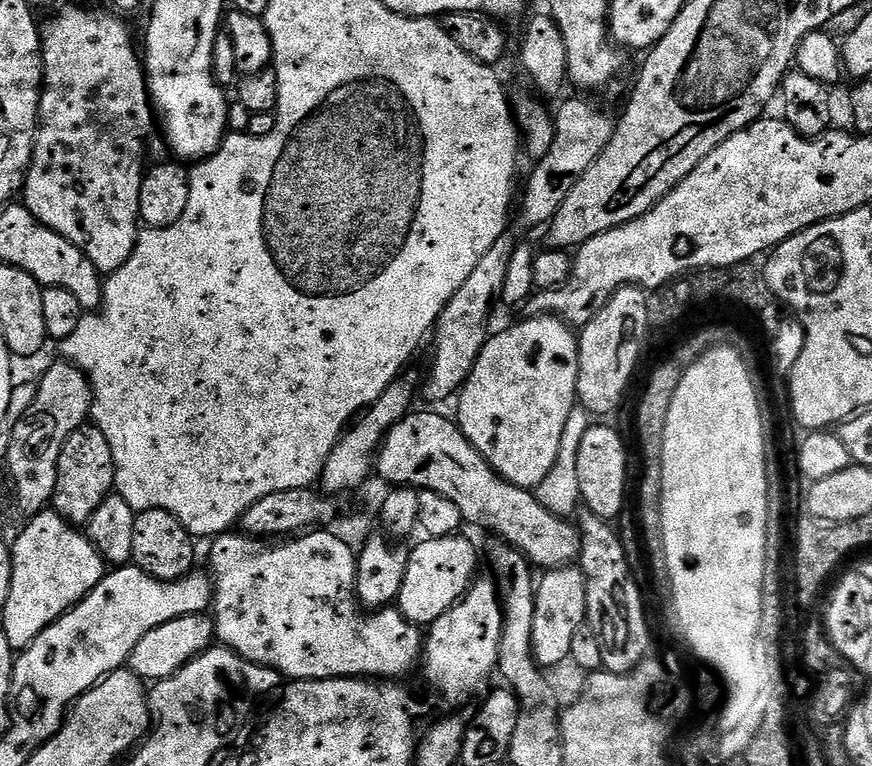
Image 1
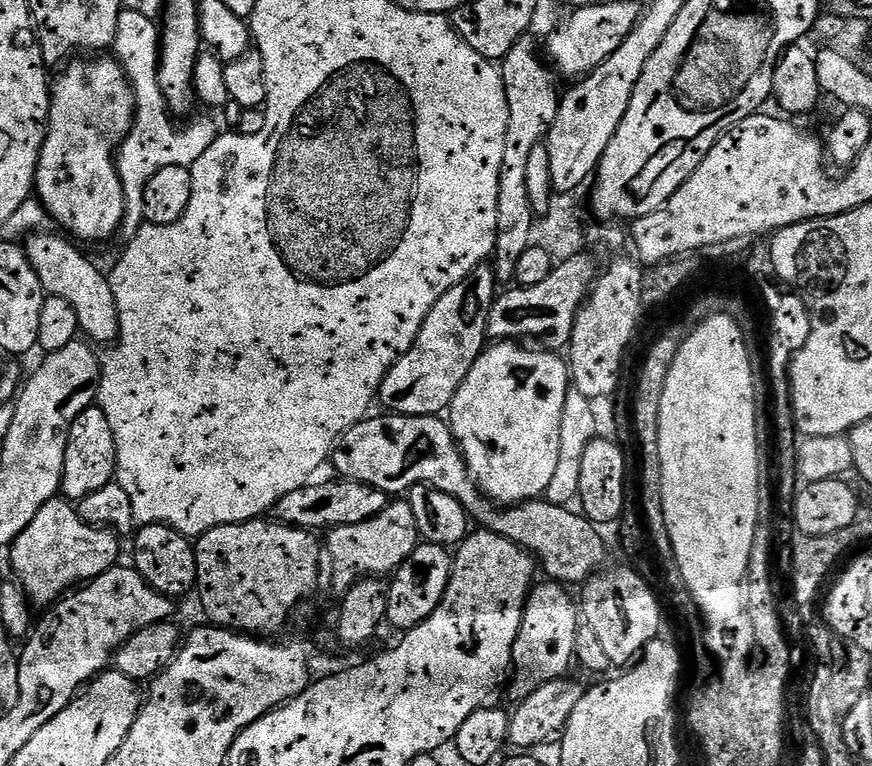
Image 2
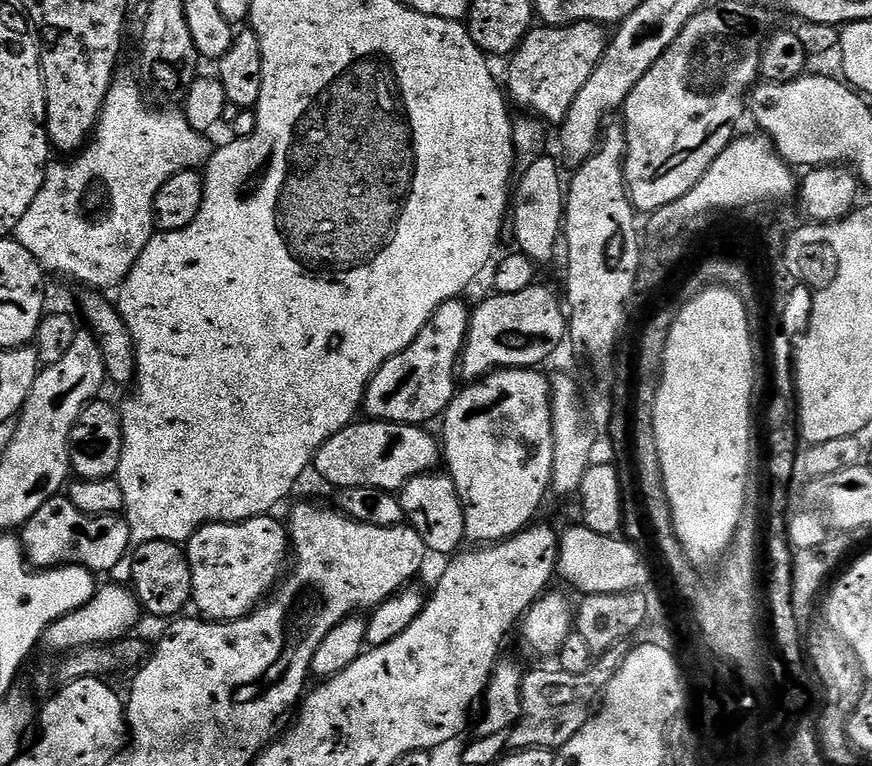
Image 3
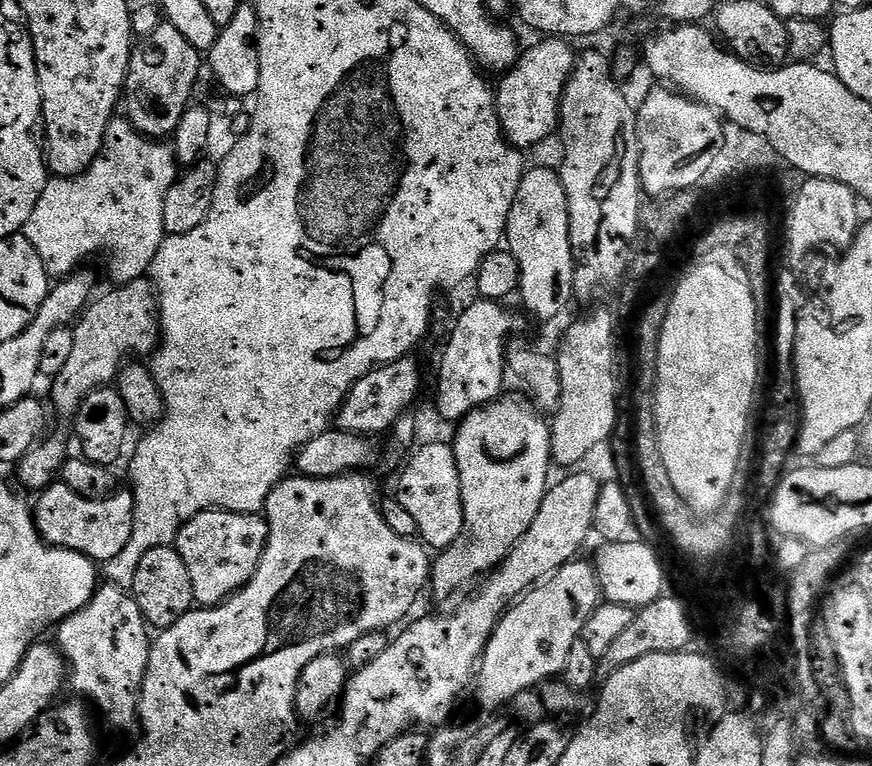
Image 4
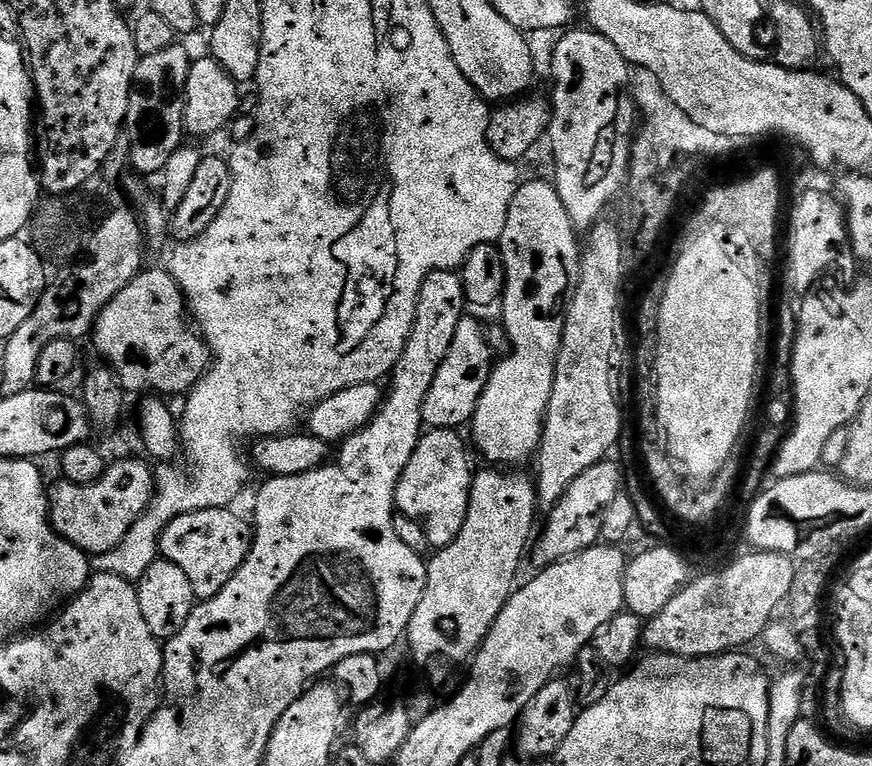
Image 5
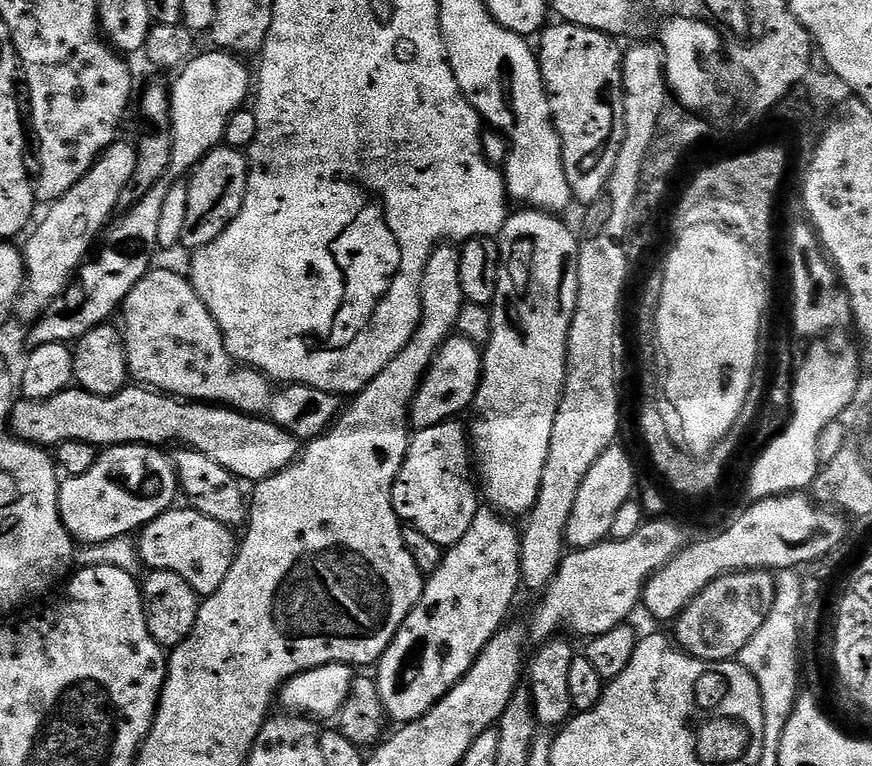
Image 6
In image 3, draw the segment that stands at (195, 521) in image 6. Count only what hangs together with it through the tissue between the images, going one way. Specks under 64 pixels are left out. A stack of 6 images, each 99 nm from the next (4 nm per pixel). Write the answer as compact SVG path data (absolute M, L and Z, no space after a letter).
M275 515L255 516L249 520L241 520L235 524L213 522L197 528L186 541L188 565L192 571L191 603L201 612L208 622L227 622L240 620L247 616L271 593L278 577L281 575L280 563L290 556L288 529L283 523L275 520Z

